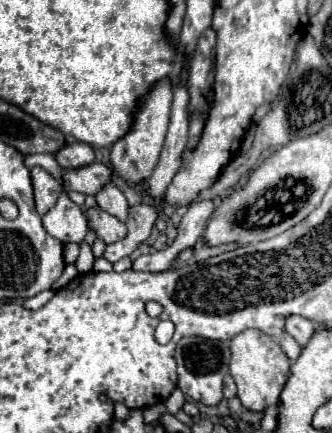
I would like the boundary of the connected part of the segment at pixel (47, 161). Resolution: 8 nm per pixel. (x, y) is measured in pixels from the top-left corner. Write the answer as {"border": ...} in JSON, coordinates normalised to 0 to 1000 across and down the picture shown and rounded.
{"border":[[[75,360],[75,379],[81,383],[117,383],[136,390],[154,406],[175,416],[196,434],[190,416],[184,416],[184,386],[172,379],[166,360]]]}

